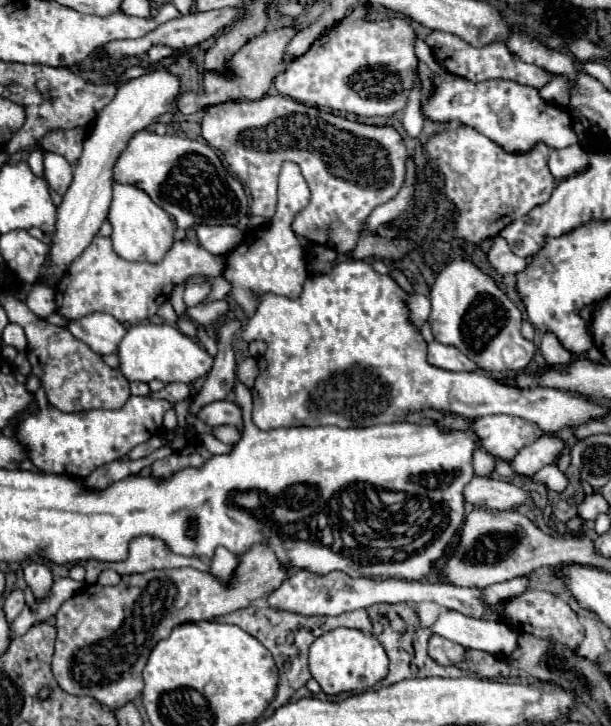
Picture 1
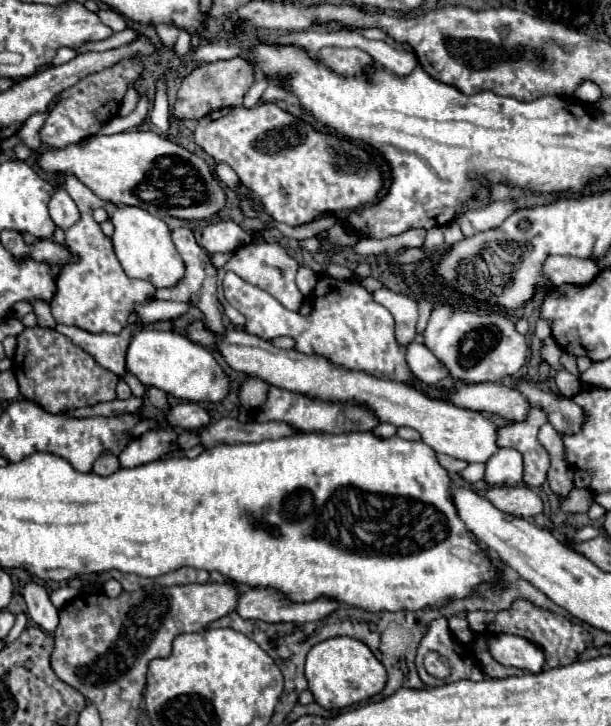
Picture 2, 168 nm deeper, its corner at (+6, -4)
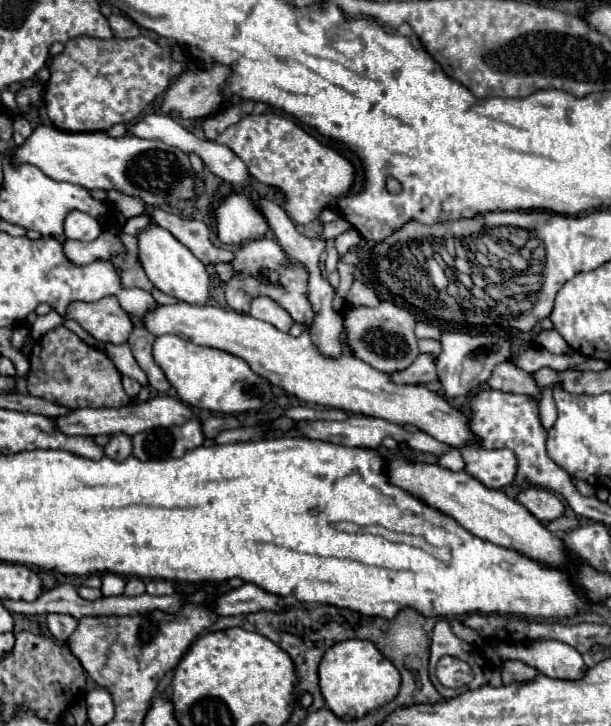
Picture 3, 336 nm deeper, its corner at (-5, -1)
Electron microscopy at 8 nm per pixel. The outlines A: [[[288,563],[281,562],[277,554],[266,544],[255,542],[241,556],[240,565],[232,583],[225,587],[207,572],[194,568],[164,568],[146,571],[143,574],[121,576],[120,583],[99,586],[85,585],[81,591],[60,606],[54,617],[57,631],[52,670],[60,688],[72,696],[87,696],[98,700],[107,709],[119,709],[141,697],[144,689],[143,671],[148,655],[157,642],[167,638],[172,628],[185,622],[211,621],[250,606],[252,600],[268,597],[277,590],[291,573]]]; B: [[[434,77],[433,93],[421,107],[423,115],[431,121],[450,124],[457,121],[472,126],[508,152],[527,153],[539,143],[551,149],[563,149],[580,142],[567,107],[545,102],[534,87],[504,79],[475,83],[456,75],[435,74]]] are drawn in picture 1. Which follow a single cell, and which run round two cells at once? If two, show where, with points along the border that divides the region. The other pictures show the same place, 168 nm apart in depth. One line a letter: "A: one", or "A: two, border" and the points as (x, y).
A: one
B: one

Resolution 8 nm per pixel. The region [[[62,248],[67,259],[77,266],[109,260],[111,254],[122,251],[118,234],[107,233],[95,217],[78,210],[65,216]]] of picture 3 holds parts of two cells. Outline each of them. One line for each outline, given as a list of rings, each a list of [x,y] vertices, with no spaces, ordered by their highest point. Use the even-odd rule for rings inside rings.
[[[73,210],[65,216],[63,238],[93,241],[100,233],[102,233],[102,224],[90,214]]]
[[[104,230],[93,241],[63,238],[62,248],[67,259],[77,266],[89,265],[89,263],[99,260],[109,260],[111,254],[122,251],[118,234],[107,233]]]

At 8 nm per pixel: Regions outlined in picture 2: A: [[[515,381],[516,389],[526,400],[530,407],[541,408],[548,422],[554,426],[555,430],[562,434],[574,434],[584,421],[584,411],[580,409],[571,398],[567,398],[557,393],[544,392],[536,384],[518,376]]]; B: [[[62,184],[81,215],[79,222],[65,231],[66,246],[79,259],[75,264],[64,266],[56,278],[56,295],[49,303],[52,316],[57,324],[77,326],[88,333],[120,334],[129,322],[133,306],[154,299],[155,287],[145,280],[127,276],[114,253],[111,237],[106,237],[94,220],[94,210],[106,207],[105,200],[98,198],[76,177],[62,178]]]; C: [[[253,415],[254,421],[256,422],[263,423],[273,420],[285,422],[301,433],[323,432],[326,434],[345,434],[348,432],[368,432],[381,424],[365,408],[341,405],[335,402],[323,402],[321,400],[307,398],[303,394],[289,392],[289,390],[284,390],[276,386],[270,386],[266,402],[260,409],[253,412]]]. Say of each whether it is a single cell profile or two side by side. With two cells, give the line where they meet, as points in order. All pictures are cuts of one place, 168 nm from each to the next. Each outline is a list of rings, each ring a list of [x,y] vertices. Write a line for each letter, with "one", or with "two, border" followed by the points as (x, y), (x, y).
A: one
B: one
C: one

